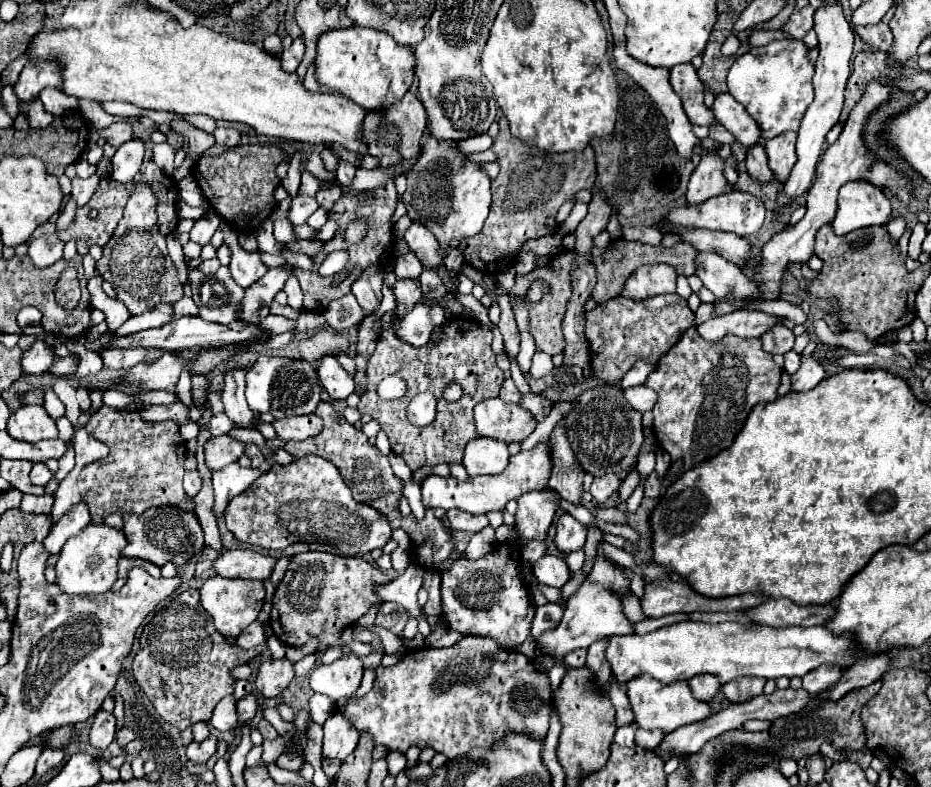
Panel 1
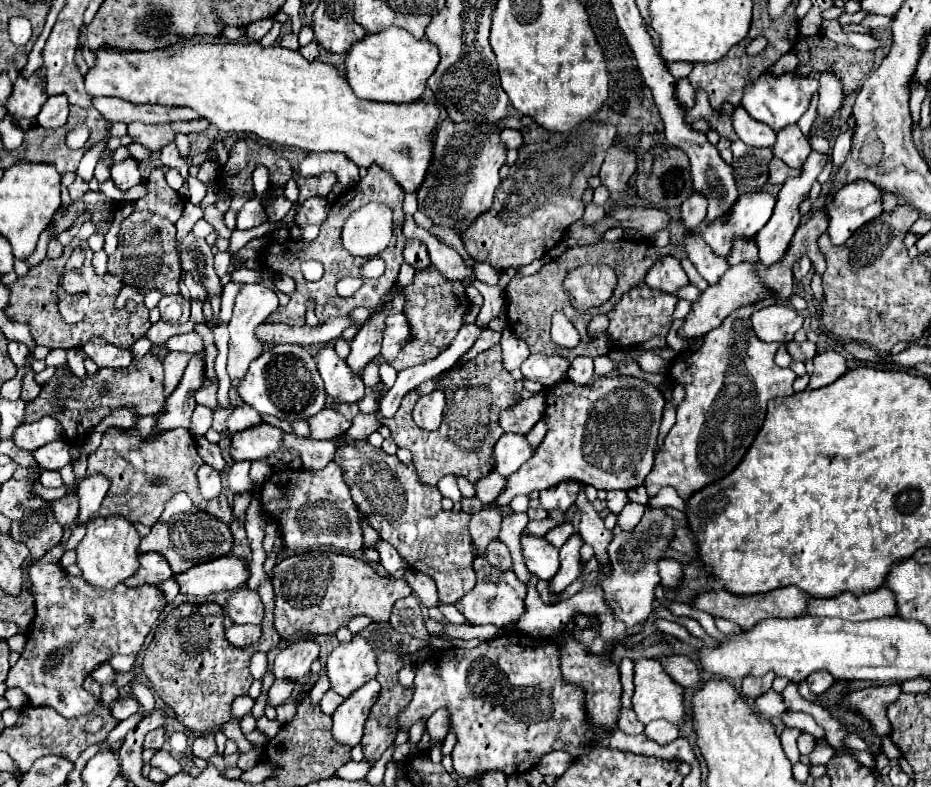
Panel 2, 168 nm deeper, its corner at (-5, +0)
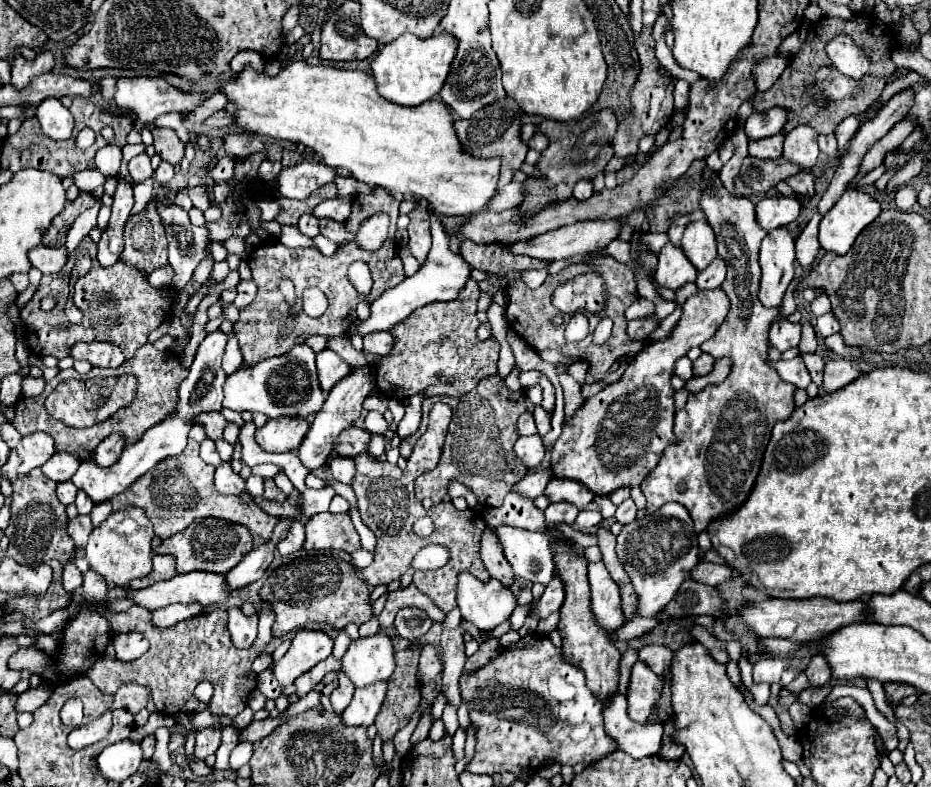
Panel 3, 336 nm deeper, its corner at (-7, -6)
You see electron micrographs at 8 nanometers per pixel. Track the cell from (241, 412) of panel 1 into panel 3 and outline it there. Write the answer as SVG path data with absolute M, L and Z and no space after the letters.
M250 279L250 281L240 281L238 287L236 287L236 291L238 291L238 295L236 295L236 299L234 299L234 305L236 305L238 309L244 309L244 307L248 307L248 305L254 301L258 287L256 287L256 283Z

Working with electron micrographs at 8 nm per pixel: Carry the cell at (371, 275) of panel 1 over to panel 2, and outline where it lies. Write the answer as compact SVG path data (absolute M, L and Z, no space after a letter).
M382 303L380 307L376 307L370 313L370 317L358 329L358 335L350 343L352 351L346 359L346 363L350 365L350 369L354 373L360 373L368 361L372 361L374 357L380 355L380 341L384 335L388 315L390 315L390 307L386 303Z

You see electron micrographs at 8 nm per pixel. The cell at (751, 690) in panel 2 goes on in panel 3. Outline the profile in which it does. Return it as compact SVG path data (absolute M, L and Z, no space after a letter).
M766 657L754 663L754 683L778 683L786 663L780 657Z

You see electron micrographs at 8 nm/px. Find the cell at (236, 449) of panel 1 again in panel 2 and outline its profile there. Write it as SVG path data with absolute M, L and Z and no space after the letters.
M262 423L230 437L230 457L232 461L254 461L266 459L282 447L282 431Z

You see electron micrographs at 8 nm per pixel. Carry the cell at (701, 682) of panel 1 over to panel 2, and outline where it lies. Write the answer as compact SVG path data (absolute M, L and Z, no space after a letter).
M662 655L662 667L682 687L698 687L702 681L696 663L686 655Z

